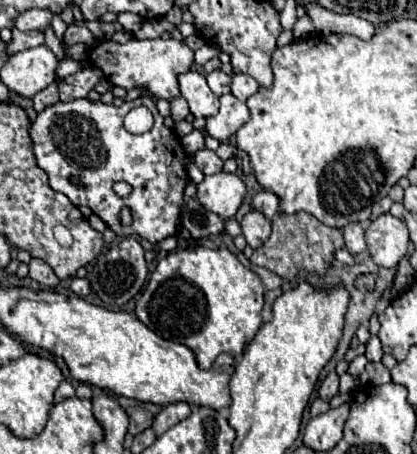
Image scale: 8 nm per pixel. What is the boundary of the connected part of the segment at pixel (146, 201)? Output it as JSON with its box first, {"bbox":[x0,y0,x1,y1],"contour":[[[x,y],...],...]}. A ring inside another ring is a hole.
{"bbox":[31,98,189,244],"contour":[[[87,98],[57,102],[57,106],[39,112],[37,120],[31,124],[31,140],[39,168],[49,176],[49,186],[65,194],[75,206],[91,208],[117,238],[141,236],[157,244],[177,234],[183,190],[189,182],[185,148],[181,138],[163,124],[163,116],[157,112],[151,98],[139,98],[121,106],[91,102]],[[135,106],[147,106],[155,116],[155,126],[139,136],[123,128],[125,114]],[[71,176],[77,176],[79,184],[75,184]],[[121,180],[133,186],[127,198],[119,198],[113,192],[113,184]],[[123,206],[129,206],[133,212],[131,226],[121,226],[117,222],[117,214]]]}

